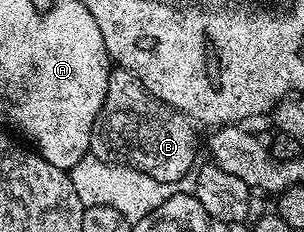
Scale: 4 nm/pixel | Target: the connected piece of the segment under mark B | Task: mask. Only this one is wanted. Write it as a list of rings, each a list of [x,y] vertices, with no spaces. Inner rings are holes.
[[[113,67],[109,71],[103,107],[91,131],[89,153],[107,163],[129,165],[160,181],[181,183],[189,168],[191,173],[197,157],[197,133],[193,129],[196,129],[194,122],[151,96],[131,71]]]

